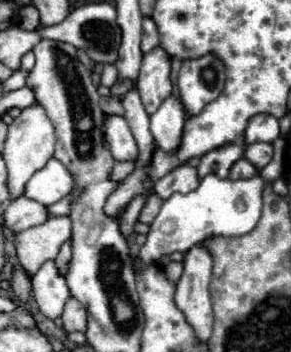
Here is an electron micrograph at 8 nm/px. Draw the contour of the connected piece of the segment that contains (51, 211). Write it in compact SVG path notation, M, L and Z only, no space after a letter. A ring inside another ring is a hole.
M72 193L60 199L58 203L48 205L48 215L70 215L70 203L72 203Z

